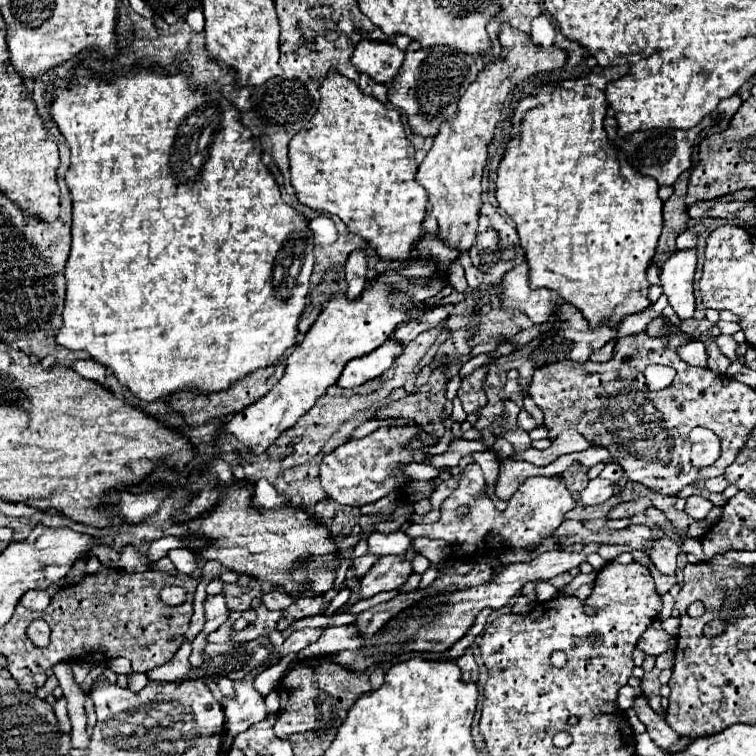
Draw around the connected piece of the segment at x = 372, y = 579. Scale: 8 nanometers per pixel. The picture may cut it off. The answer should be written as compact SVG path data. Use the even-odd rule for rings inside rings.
M409 548L409 558L393 558L393 556L385 556L385 558L379 558L371 568L369 572L361 578L359 582L359 592L353 592L349 602L343 604L341 608L337 608L335 612L337 614L343 614L343 612L349 612L351 606L357 602L357 600L363 600L363 598L371 598L379 592L385 592L385 590L397 590L407 578L409 574L413 572L411 570L411 558L415 556L417 552L413 548Z

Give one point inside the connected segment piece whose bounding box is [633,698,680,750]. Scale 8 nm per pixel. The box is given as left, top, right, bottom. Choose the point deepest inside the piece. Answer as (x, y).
(660, 732)

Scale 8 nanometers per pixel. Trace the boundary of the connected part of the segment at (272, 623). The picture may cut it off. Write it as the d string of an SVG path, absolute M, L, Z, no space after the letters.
M259 604L257 608L257 620L251 622L245 630L241 632L233 632L231 640L233 642L249 642L253 638L259 638L259 636L267 636L271 634L273 630L277 630L277 622L281 618L281 612L271 612L267 610L263 604Z

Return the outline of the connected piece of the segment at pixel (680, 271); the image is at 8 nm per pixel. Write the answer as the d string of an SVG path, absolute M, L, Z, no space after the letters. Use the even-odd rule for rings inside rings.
M683 250L675 252L661 268L661 290L669 300L669 306L675 314L685 320L695 312L695 296L693 296L693 274L697 268L697 252Z

